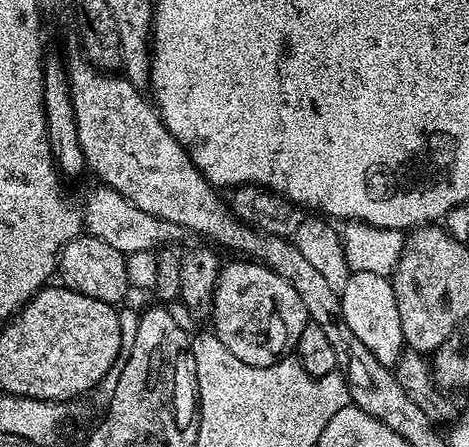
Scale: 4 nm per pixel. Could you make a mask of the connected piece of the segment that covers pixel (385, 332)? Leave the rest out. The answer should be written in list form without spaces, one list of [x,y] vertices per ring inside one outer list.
[[[353,272],[339,290],[341,312],[345,312],[345,324],[377,356],[382,366],[394,367],[405,353],[405,343],[401,332],[401,316],[397,313],[397,296],[391,287],[391,278],[377,272]]]

